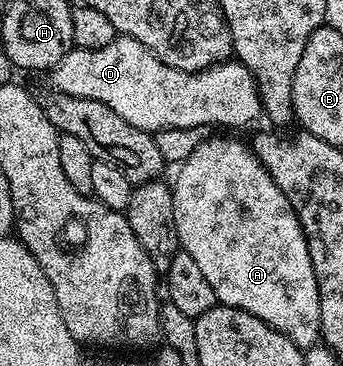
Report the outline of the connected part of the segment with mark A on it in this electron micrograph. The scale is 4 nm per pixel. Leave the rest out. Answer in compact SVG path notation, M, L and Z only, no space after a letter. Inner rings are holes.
M236 138L197 141L190 156L179 163L177 170L180 171L171 187L180 250L198 264L210 288L214 288L217 303L258 316L258 320L285 334L295 346L307 348L317 345L321 341L320 297L304 229L290 200L286 200L282 188L274 184L270 172L266 172L251 145Z

